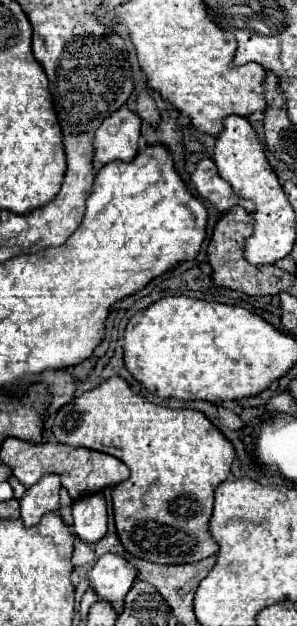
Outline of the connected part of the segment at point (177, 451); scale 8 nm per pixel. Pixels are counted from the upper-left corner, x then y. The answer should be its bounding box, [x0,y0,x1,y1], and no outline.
[51,376,235,564]

